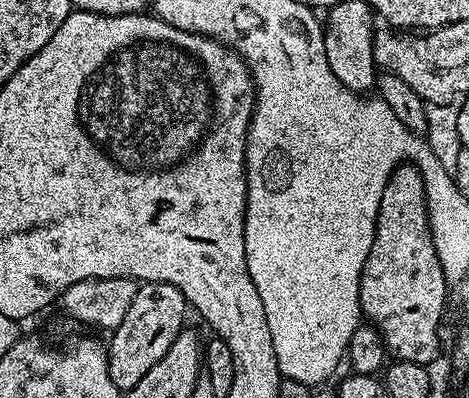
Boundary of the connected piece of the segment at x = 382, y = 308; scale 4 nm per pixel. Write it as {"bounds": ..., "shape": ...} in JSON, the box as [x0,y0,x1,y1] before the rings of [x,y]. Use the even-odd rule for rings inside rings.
{"bounds":[357,165,449,365],"shape":[[[400,165],[385,185],[385,193],[379,197],[379,216],[369,249],[369,257],[363,263],[363,271],[357,277],[359,307],[368,324],[379,332],[383,345],[396,360],[431,365],[439,355],[439,322],[443,319],[443,306],[449,303],[449,284],[441,269],[437,249],[431,240],[431,226],[427,216],[425,185],[414,165]]]}

